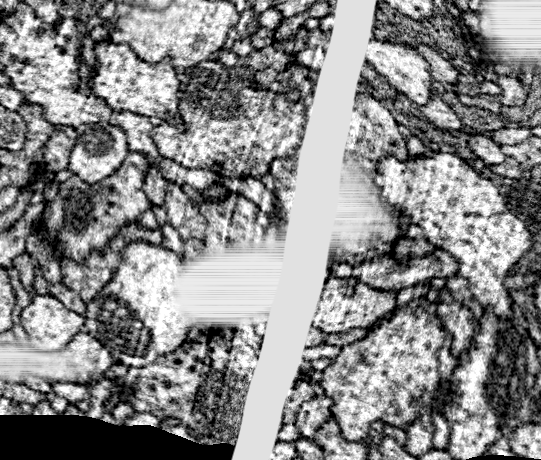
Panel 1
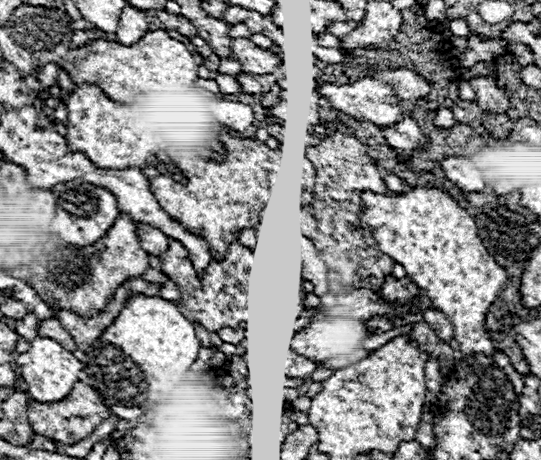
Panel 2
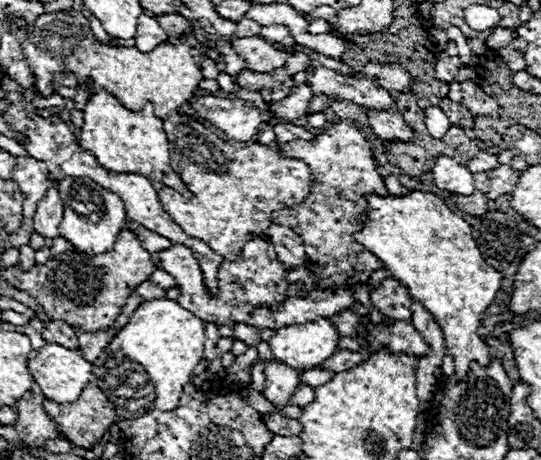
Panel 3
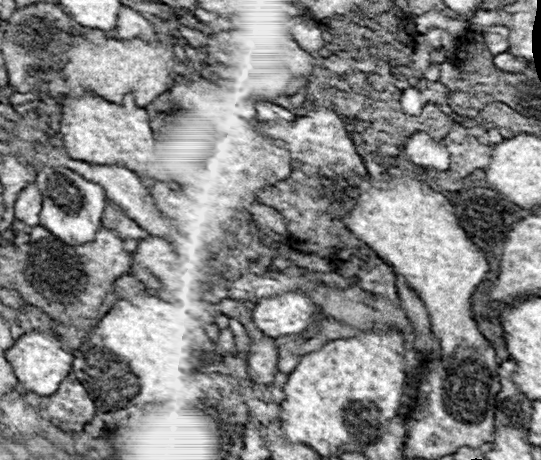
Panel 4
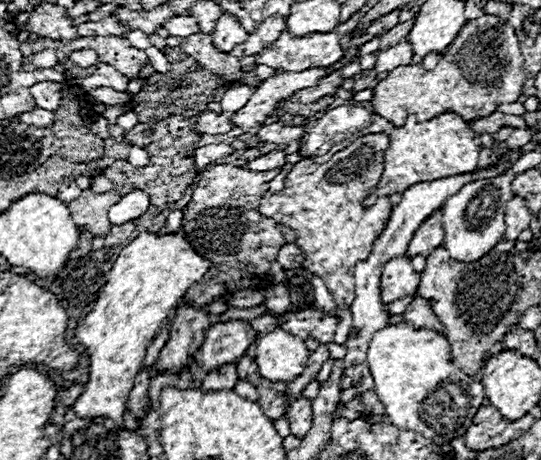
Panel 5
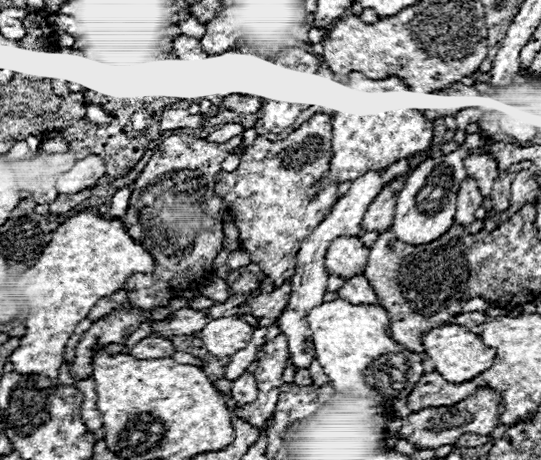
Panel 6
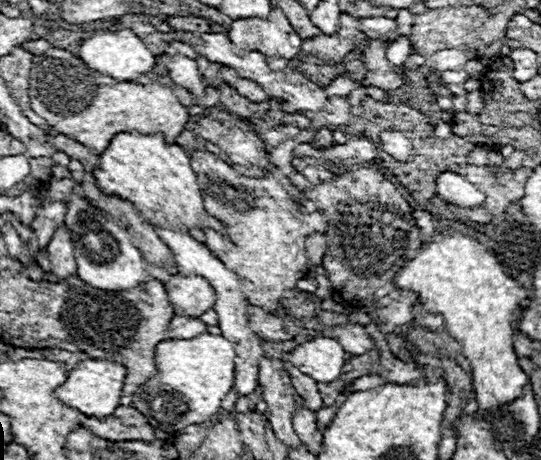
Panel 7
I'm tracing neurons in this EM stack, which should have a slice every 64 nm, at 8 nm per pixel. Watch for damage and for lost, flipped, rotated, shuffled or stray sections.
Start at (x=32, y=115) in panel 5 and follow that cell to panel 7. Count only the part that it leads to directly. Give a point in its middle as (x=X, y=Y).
(x=540, y=88)

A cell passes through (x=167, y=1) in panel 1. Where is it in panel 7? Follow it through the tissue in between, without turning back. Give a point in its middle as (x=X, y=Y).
(x=183, y=70)

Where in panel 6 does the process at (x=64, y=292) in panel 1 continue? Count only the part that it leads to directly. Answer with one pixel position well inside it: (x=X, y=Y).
(x=472, y=321)

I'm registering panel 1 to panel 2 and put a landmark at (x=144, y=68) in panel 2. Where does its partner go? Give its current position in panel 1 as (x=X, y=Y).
(x=174, y=33)

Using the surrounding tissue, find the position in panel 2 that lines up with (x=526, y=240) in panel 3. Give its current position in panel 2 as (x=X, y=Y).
(x=532, y=237)

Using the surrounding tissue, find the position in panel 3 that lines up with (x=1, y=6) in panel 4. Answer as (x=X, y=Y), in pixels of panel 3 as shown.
(x=29, y=11)

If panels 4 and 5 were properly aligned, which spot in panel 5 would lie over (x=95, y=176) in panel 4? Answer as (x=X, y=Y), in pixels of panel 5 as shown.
(x=450, y=189)

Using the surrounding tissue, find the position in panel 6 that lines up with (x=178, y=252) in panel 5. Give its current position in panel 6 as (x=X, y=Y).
(x=124, y=234)

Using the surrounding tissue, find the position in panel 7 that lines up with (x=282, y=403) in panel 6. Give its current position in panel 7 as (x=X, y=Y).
(x=268, y=432)

